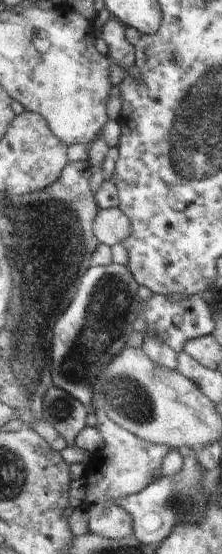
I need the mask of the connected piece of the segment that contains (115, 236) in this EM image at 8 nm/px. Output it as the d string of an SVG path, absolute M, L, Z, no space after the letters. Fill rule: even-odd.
M118 207L101 209L93 221L93 233L100 243L121 244L131 233L131 221Z

